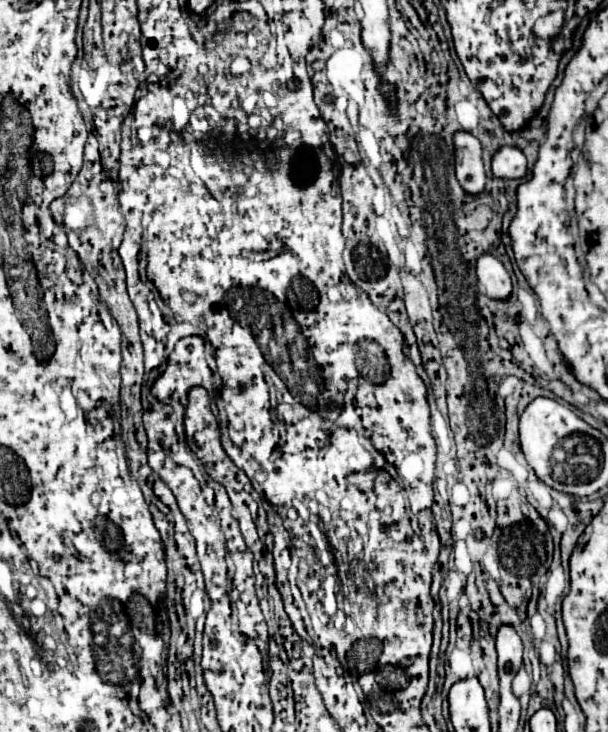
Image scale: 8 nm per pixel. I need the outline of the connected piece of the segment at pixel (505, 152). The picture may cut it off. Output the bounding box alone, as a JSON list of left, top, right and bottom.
[492,146,526,178]

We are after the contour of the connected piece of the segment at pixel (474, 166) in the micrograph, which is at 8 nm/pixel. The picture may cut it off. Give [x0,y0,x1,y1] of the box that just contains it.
[454,132,486,194]

